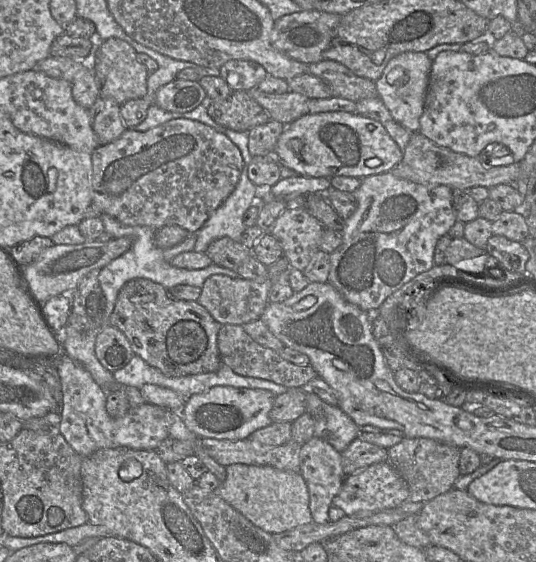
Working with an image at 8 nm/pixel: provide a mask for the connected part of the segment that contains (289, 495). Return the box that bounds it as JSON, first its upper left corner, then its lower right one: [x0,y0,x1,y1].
[215,464,312,534]

